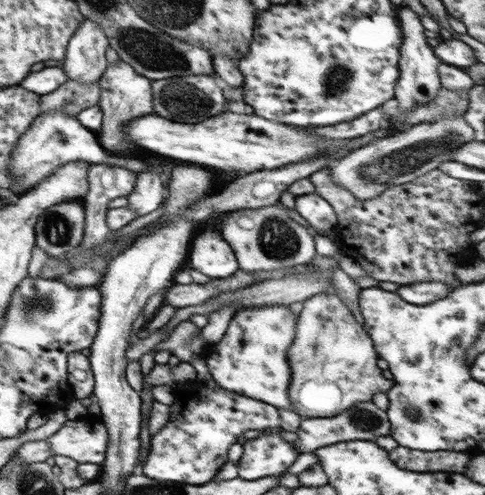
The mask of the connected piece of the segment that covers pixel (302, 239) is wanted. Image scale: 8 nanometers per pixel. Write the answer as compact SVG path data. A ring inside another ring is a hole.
M281 202L263 206L262 208L245 208L244 210L235 210L228 212L220 227L223 239L233 248L235 257L237 258L239 269L244 272L262 272L266 270L276 270L277 268L290 268L300 264L309 264L316 256L315 237L313 237L306 229L294 221L288 213L292 208L288 208Z

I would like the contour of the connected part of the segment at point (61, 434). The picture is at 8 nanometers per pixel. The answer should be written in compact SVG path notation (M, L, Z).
M101 417L68 420L56 434L46 439L54 455L64 455L79 463L102 464L108 445L108 431Z

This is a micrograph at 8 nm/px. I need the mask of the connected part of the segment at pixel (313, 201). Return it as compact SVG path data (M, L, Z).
M316 192L298 194L294 211L305 218L311 227L319 230L320 234L336 229L338 219L333 206Z

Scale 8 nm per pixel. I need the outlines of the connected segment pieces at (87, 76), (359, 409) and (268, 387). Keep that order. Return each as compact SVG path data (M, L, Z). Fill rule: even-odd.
M84 19L70 38L66 56L61 61L67 78L78 84L97 82L109 65L105 55L108 39L96 21Z
M358 402L356 406L348 408L342 414L332 417L307 418L301 420L300 429L296 432L298 440L293 444L300 453L314 453L320 447L337 443L349 442L350 440L374 441L380 436L391 435L391 425L387 412L380 410L373 402Z
M288 304L236 311L220 342L206 348L207 370L220 388L270 404L276 409L292 410L290 403L290 365L286 352L296 334L296 318Z

